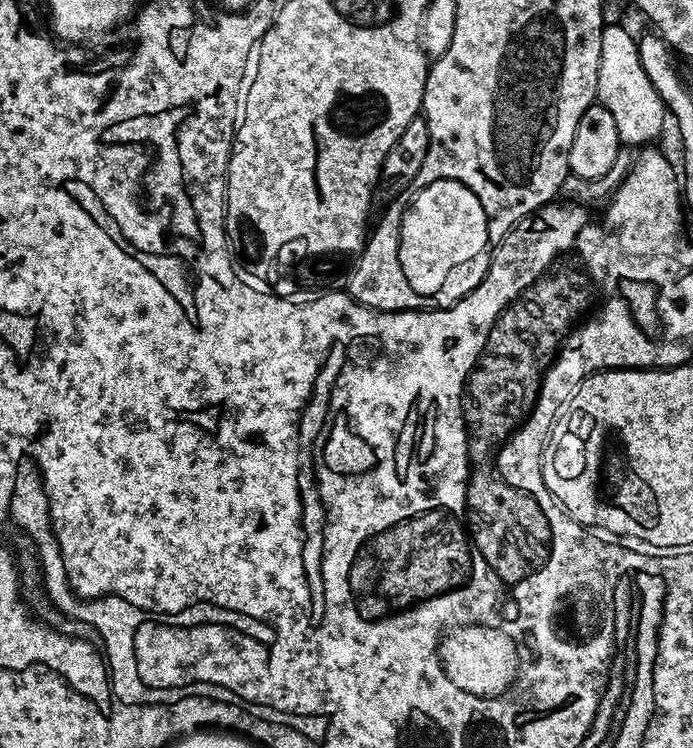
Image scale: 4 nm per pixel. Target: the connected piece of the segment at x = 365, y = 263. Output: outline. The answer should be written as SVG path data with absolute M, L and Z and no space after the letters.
M403 195L387 201L384 217L371 229L365 239L362 254L352 265L348 273L346 291L360 304L373 308L376 312L415 312L418 308L416 292L406 282L406 274L402 274L400 260L396 257L396 246L400 239L400 223L404 217L406 200Z

